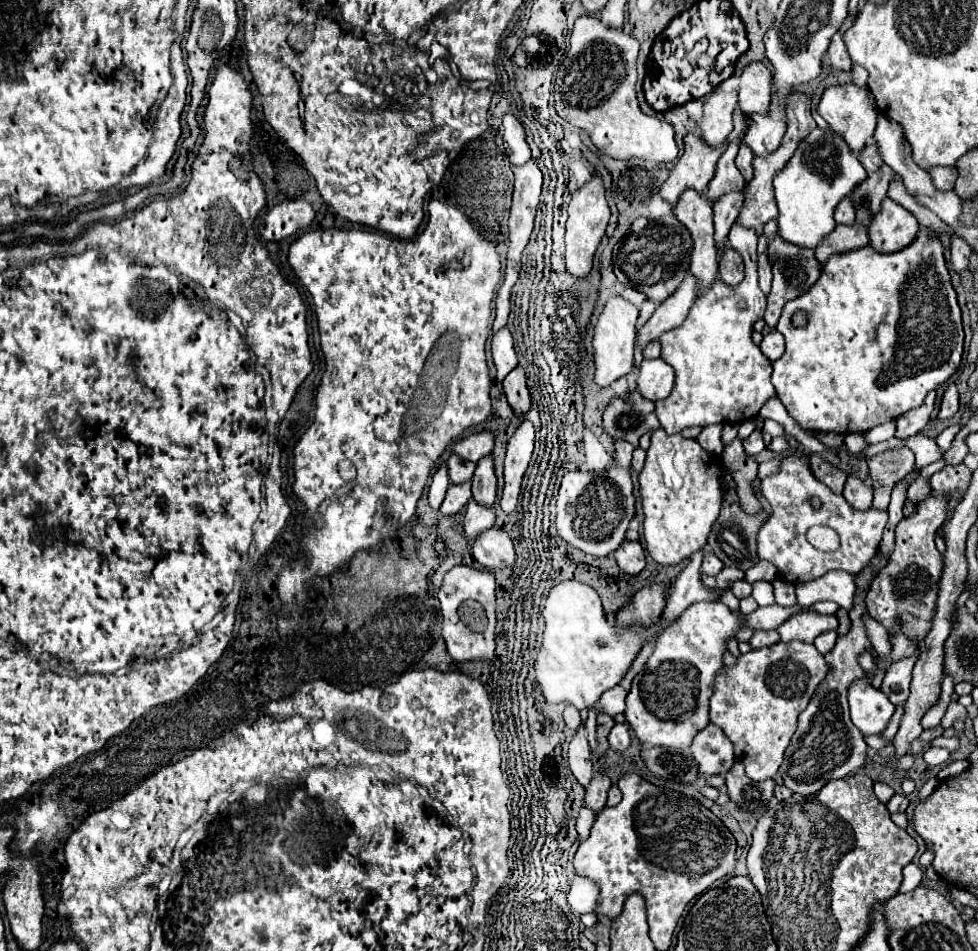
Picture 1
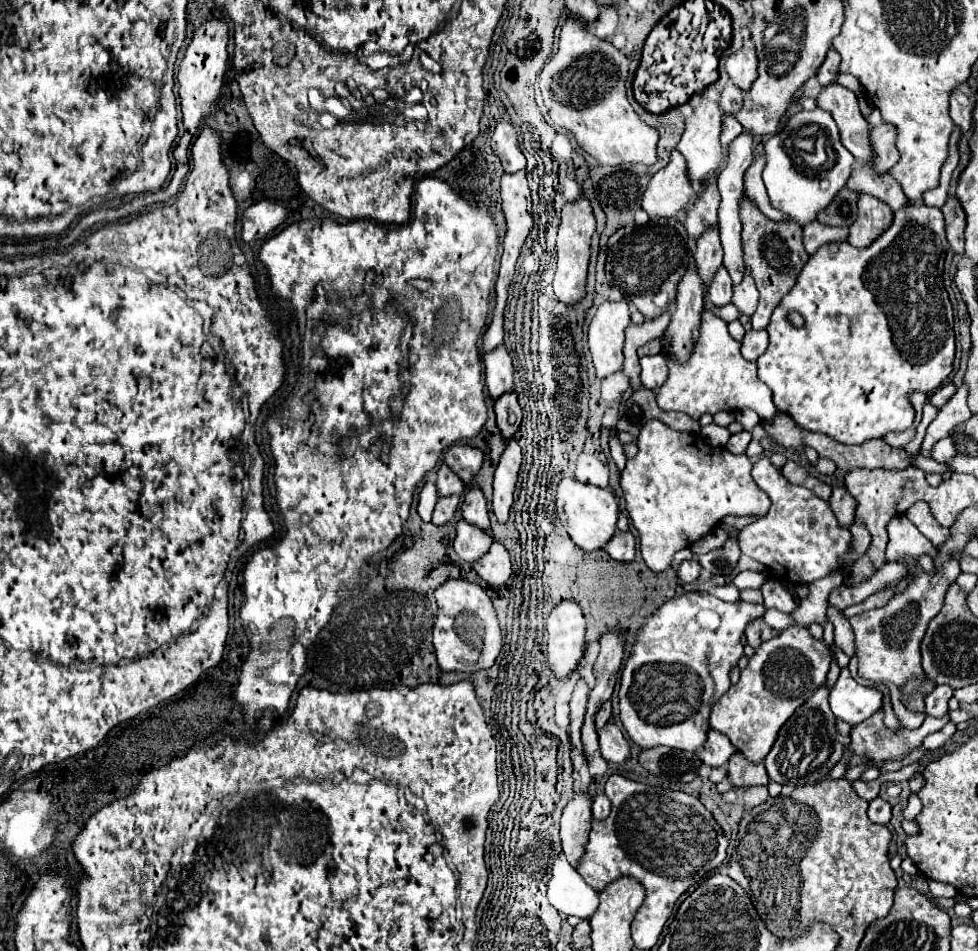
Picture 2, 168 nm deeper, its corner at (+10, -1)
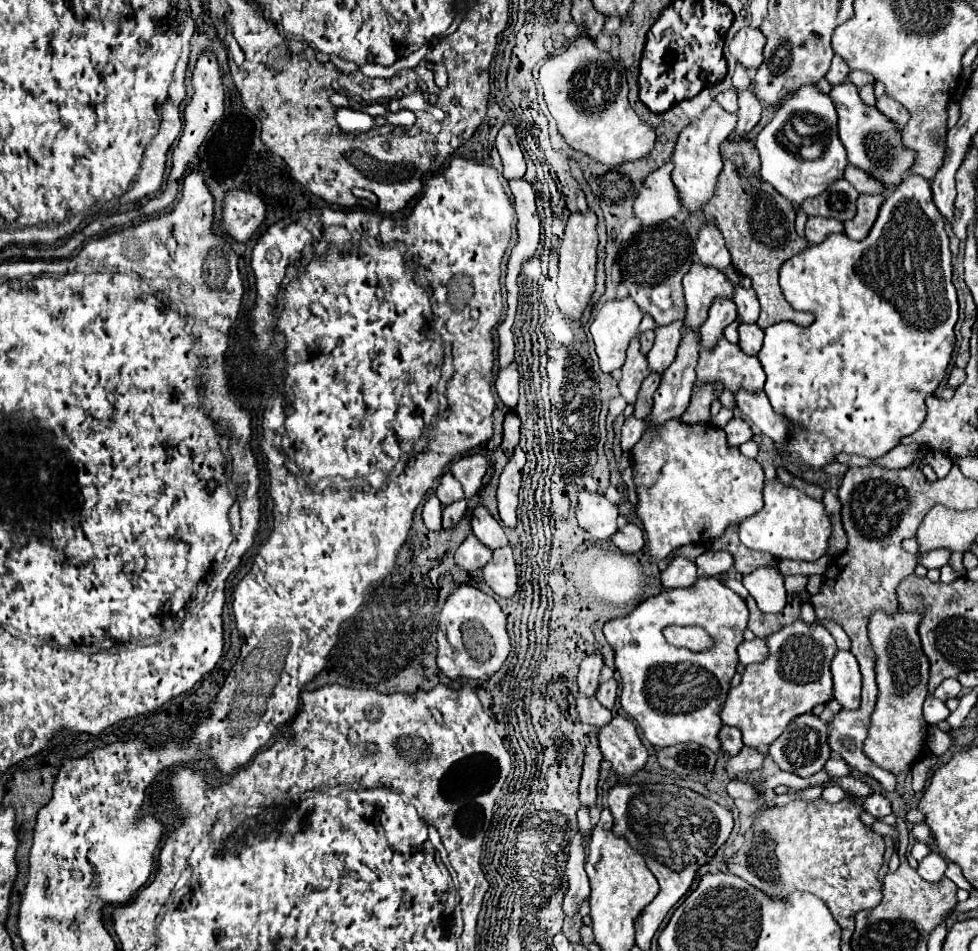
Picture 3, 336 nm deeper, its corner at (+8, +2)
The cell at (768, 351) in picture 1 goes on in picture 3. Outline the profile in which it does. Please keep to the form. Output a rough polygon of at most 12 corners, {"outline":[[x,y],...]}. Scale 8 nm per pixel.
{"outline":[[739,325],[739,347],[757,355],[763,345],[759,325]]}

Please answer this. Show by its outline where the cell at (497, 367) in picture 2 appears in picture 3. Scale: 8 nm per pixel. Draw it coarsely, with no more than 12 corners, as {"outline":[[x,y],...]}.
{"outline":[[517,363],[499,369],[495,389],[505,407],[519,397]]}

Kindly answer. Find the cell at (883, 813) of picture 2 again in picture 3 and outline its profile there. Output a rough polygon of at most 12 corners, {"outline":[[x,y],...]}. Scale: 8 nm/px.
{"outline":[[881,793],[863,799],[863,809],[875,819],[891,815]]}

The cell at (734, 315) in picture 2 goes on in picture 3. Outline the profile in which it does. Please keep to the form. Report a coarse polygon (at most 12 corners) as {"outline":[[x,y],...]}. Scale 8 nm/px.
{"outline":[[705,265],[683,277],[685,329],[699,331],[715,299],[733,299],[733,283]]}

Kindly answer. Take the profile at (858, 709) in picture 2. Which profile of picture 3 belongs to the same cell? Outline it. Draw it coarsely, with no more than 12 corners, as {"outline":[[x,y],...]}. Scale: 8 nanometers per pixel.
{"outline":[[851,651],[831,663],[833,697],[845,709],[861,703],[861,673]]}

